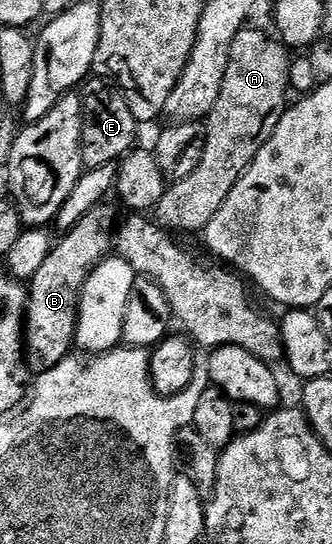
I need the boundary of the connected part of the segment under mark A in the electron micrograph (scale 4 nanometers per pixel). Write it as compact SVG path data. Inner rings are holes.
M245 28L234 36L234 44L230 48L230 60L226 64L226 76L222 80L222 92L218 92L218 101L214 103L214 108L208 114L203 123L204 128L204 151L202 160L198 160L198 168L186 176L186 180L178 180L171 183L167 192L162 196L162 200L157 204L154 211L155 221L159 222L165 230L177 232L185 230L186 233L203 232L214 220L218 208L226 204L226 196L234 192L234 184L242 180L242 176L250 168L254 156L270 140L274 128L278 128L278 120L282 120L285 110L290 105L290 87L288 85L289 59L272 58L272 46L268 43L268 38L260 30Z

